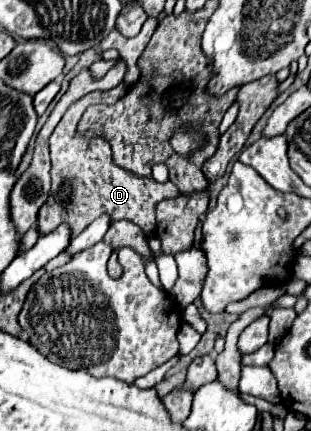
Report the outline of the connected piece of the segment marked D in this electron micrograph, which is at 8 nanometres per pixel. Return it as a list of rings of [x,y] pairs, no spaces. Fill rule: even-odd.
[[[118,84],[112,90],[106,92],[90,92],[84,98],[80,98],[76,104],[72,104],[66,114],[62,116],[60,124],[50,136],[50,158],[52,158],[52,188],[48,194],[48,200],[38,210],[38,234],[46,236],[48,232],[54,232],[60,224],[70,226],[70,238],[78,236],[90,222],[94,222],[98,216],[108,214],[112,222],[116,220],[130,220],[142,228],[146,236],[152,236],[156,224],[154,224],[154,204],[166,198],[174,198],[180,192],[174,188],[174,184],[158,184],[154,178],[140,178],[124,168],[118,168],[112,164],[110,156],[110,144],[102,138],[84,140],[76,134],[76,124],[84,110],[92,104],[114,105],[128,90],[128,84]]]

